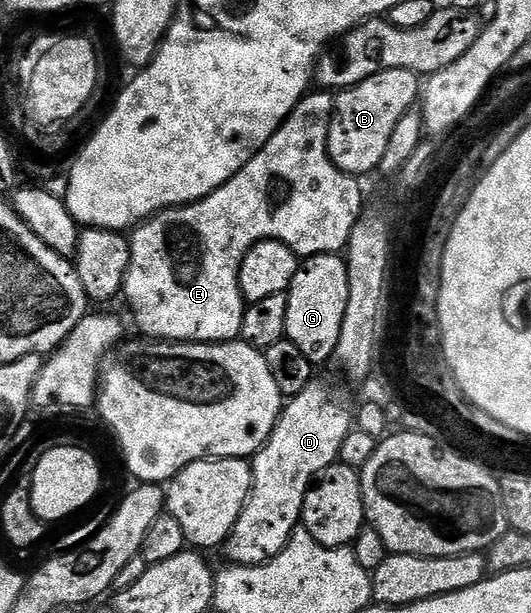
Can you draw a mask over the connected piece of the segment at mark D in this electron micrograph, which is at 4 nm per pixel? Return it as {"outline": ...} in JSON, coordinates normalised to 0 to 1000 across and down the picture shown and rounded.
{"outline":[[[589,623],[567,636],[567,643],[546,648],[535,657],[533,672],[518,692],[514,708],[503,723],[480,739],[473,750],[473,804],[465,822],[454,832],[439,865],[427,874],[424,899],[435,920],[505,920],[548,881],[548,873],[565,860],[574,806],[595,777],[638,749],[642,721],[665,701],[665,672],[631,648],[631,639],[616,626]]]}

